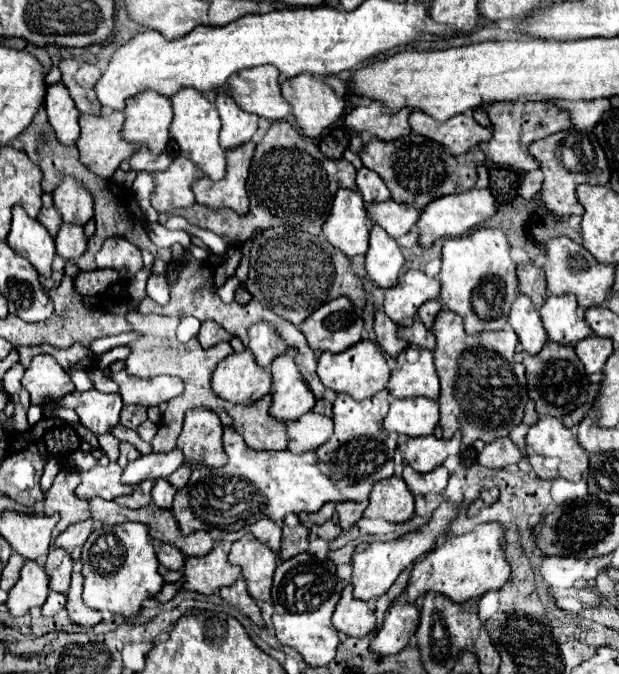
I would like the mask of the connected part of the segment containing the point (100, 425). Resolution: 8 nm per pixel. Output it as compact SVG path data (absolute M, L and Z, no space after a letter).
M72 391L62 399L48 399L42 405L42 413L48 415L58 407L70 407L78 413L82 425L86 425L94 435L108 433L110 427L118 425L123 401L119 393L92 391Z

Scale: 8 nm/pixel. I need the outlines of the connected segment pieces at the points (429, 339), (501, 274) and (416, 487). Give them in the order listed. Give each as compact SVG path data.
M416 317L414 323L410 327L400 327L398 329L398 337L408 341L410 345L416 345L416 347L422 347L422 349L434 349L436 345L436 339L434 339L434 333L428 331L422 321Z
M476 229L470 235L446 239L438 281L440 299L446 309L452 309L462 317L466 333L504 329L508 323L508 309L518 295L516 263L510 259L506 235L498 229Z
M406 465L402 477L404 477L410 493L412 495L422 495L422 497L426 497L428 493L440 495L446 489L446 483L448 483L448 471L446 471L444 465L436 467L430 473L418 473L418 471L414 471L412 467Z

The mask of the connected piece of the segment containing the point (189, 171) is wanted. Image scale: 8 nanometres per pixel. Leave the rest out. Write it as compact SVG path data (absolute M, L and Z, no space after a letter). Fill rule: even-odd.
M176 157L166 171L154 173L154 193L150 205L158 211L170 211L194 205L194 193L190 183L196 179L196 165L188 157Z

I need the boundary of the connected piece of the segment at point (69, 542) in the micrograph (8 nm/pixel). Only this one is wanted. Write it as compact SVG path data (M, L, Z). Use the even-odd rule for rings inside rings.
M92 519L76 523L76 525L70 525L64 533L60 533L56 537L54 545L64 549L74 561L78 561L80 559L80 549L82 549L82 545L84 545L84 541L88 539L90 533L92 533Z

